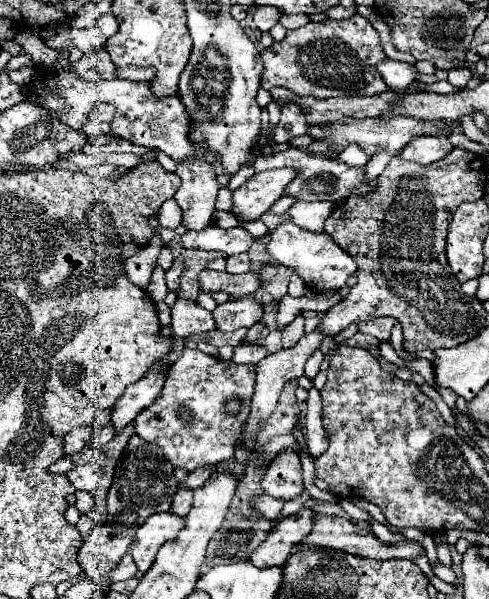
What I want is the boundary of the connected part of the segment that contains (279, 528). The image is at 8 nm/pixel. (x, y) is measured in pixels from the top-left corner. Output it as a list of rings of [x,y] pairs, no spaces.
[[[300,509],[290,517],[284,517],[276,523],[276,527],[268,533],[266,541],[262,541],[256,551],[250,555],[250,563],[254,567],[282,567],[286,557],[294,551],[298,543],[310,533],[312,529],[312,509]]]

